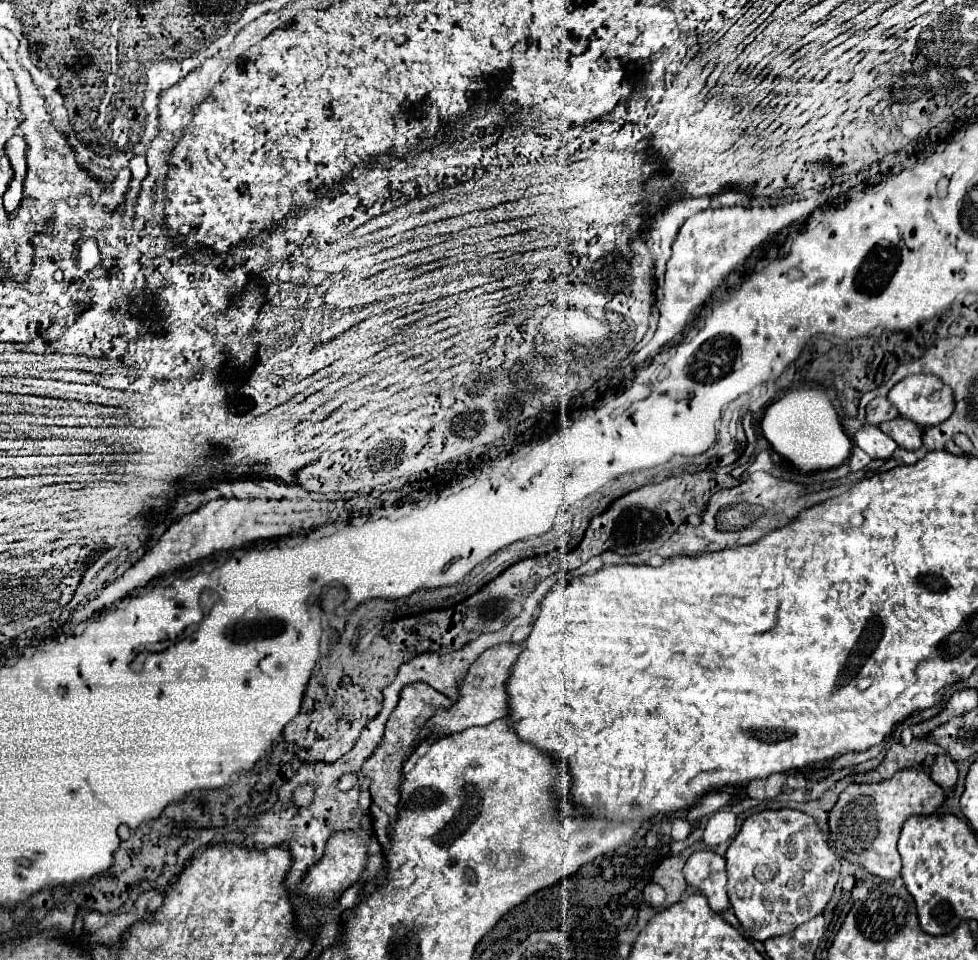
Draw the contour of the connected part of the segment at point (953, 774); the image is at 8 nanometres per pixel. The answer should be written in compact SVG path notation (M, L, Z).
M939 755L935 757L933 765L931 765L931 779L943 787L945 791L953 789L957 783L957 767L955 763L949 759L949 755Z

